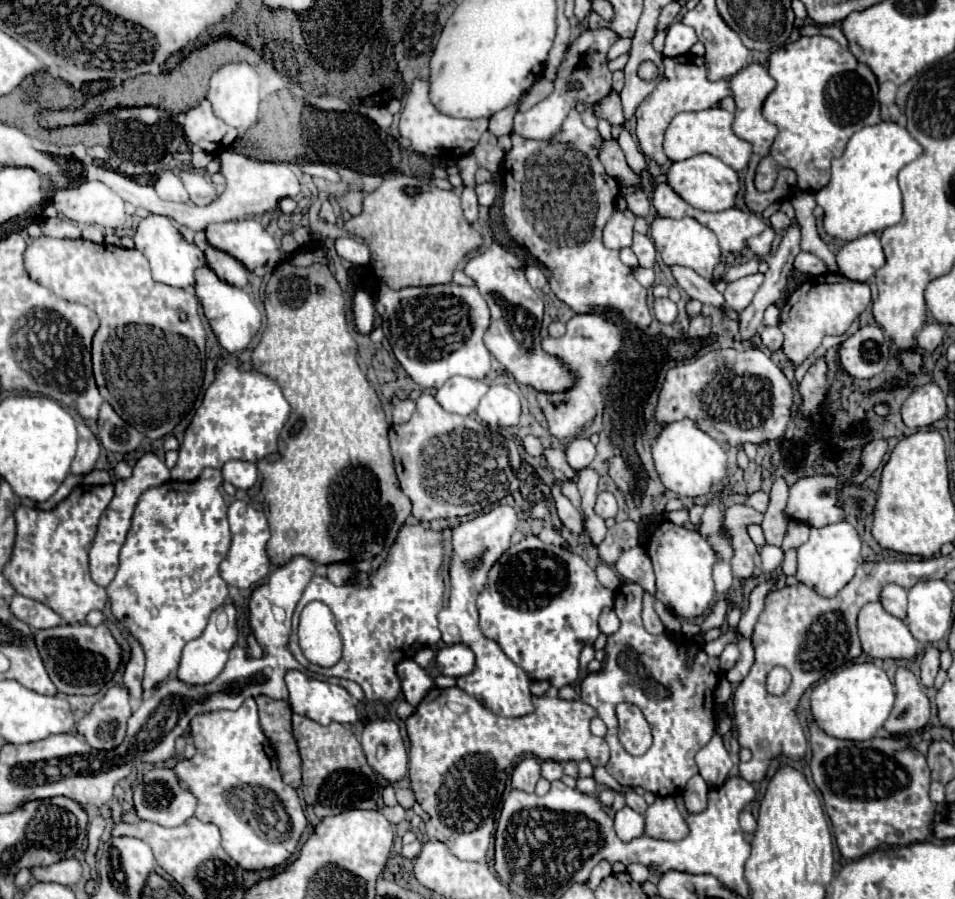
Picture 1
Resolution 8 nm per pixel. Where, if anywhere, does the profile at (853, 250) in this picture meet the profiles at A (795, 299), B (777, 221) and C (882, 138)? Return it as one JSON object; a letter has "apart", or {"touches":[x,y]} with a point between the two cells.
{"A":{"touches":[852,280]},"B":"apart","C":{"touches":[860,236]}}

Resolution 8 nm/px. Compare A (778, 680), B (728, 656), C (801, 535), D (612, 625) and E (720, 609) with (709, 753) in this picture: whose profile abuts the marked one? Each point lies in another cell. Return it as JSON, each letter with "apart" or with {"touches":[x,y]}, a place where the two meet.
{"A":"apart","B":"apart","C":"apart","D":"apart","E":"apart"}

